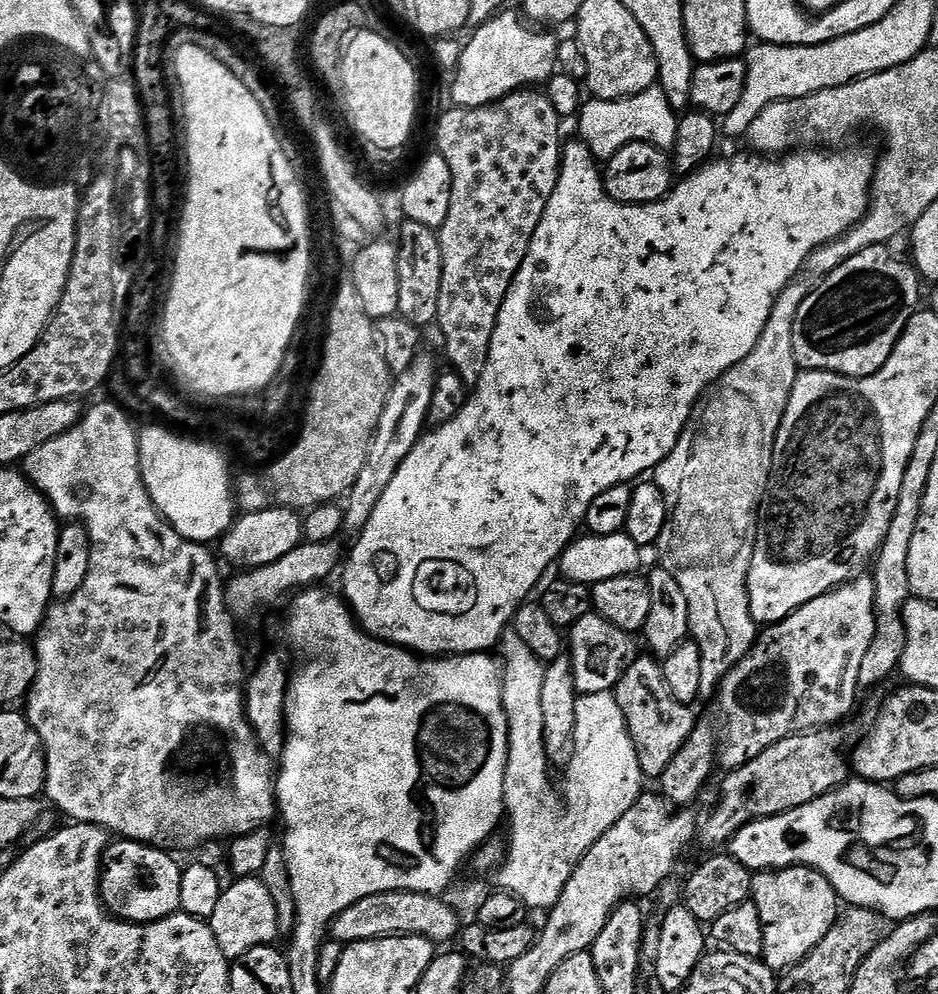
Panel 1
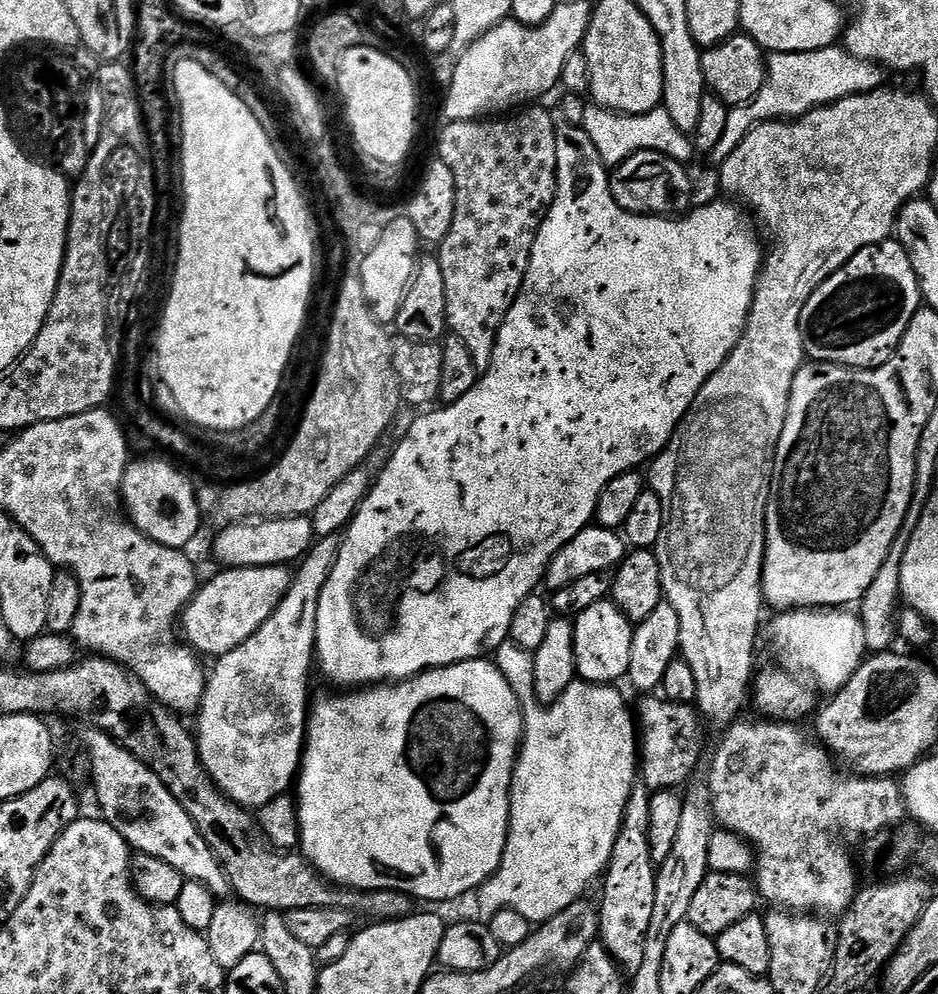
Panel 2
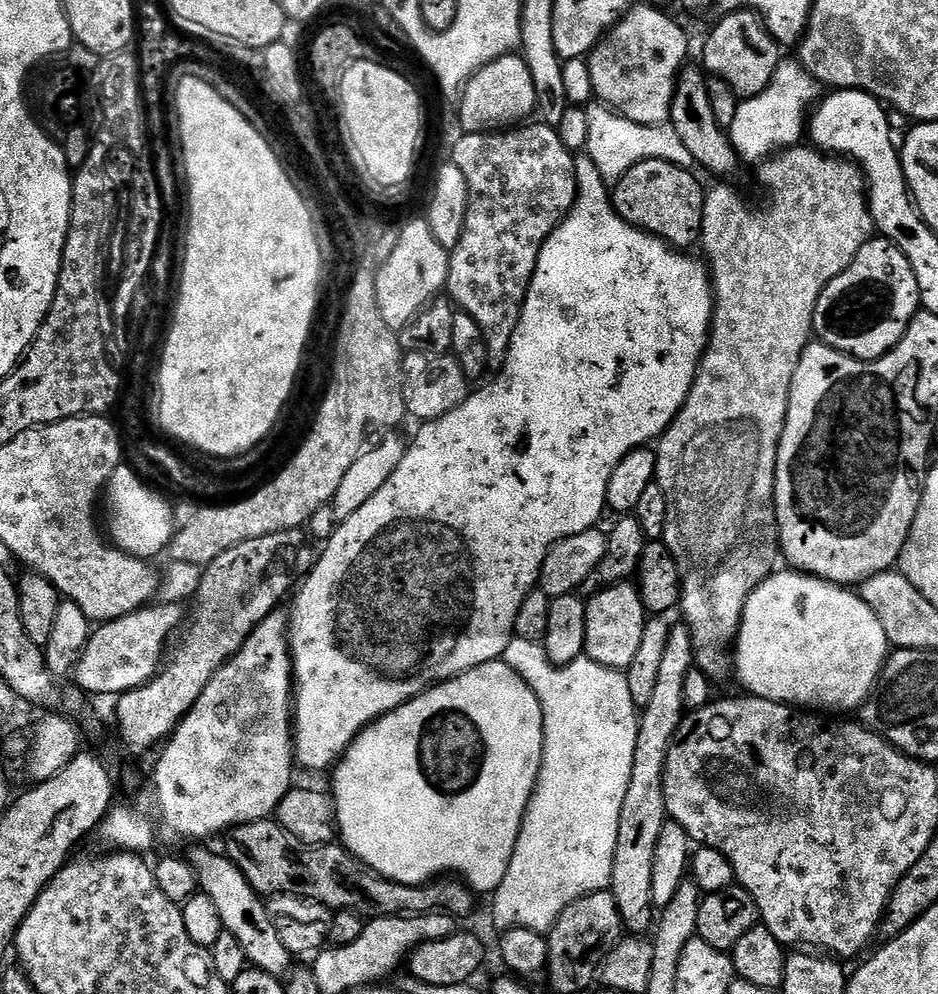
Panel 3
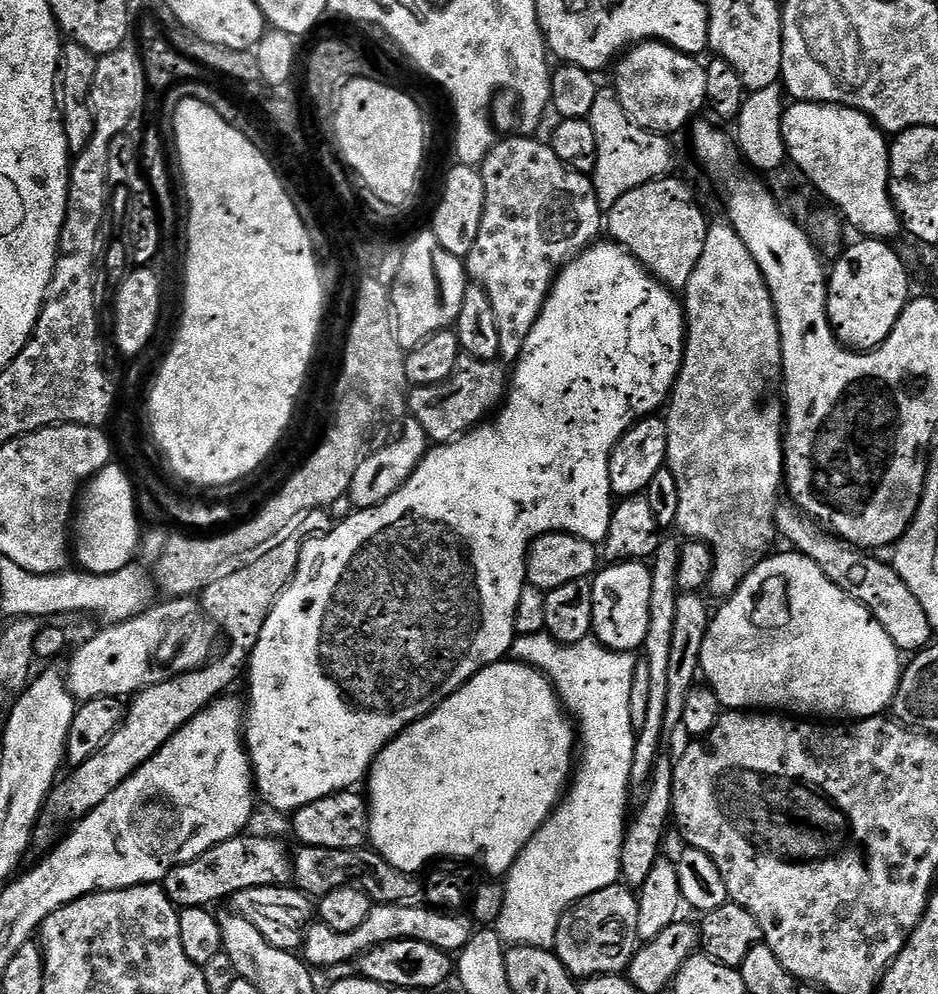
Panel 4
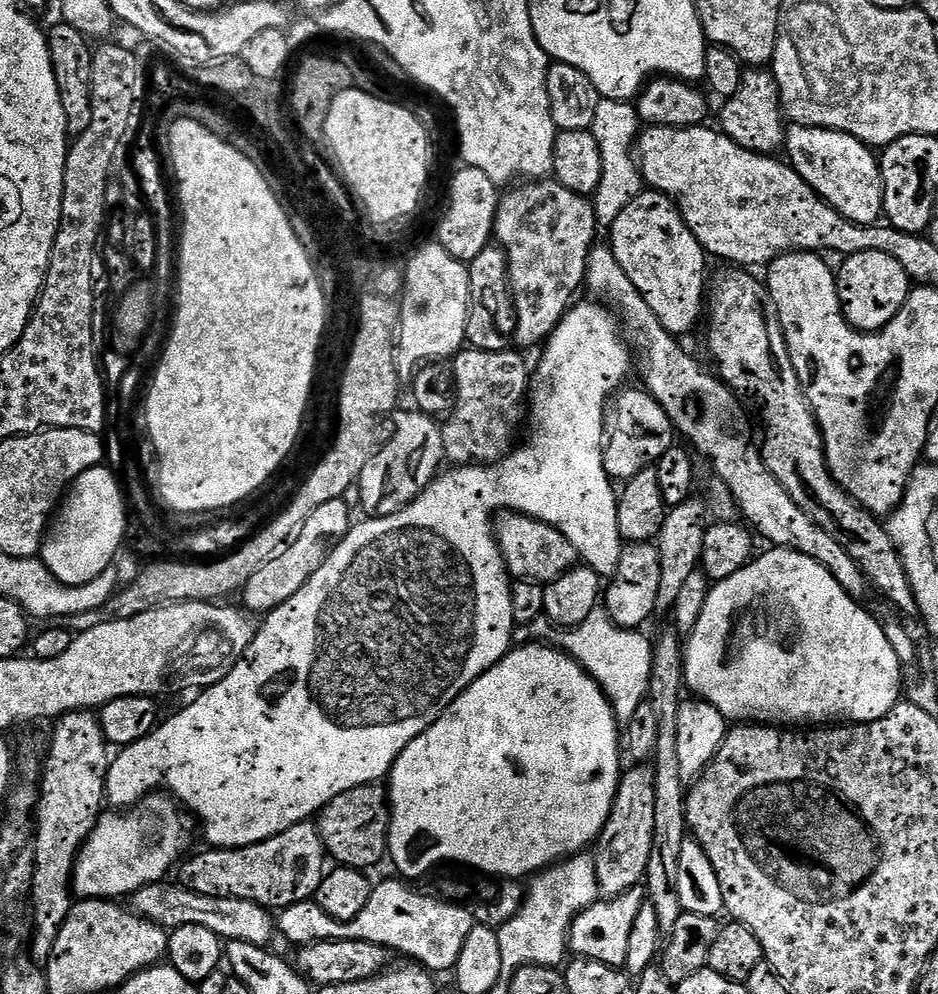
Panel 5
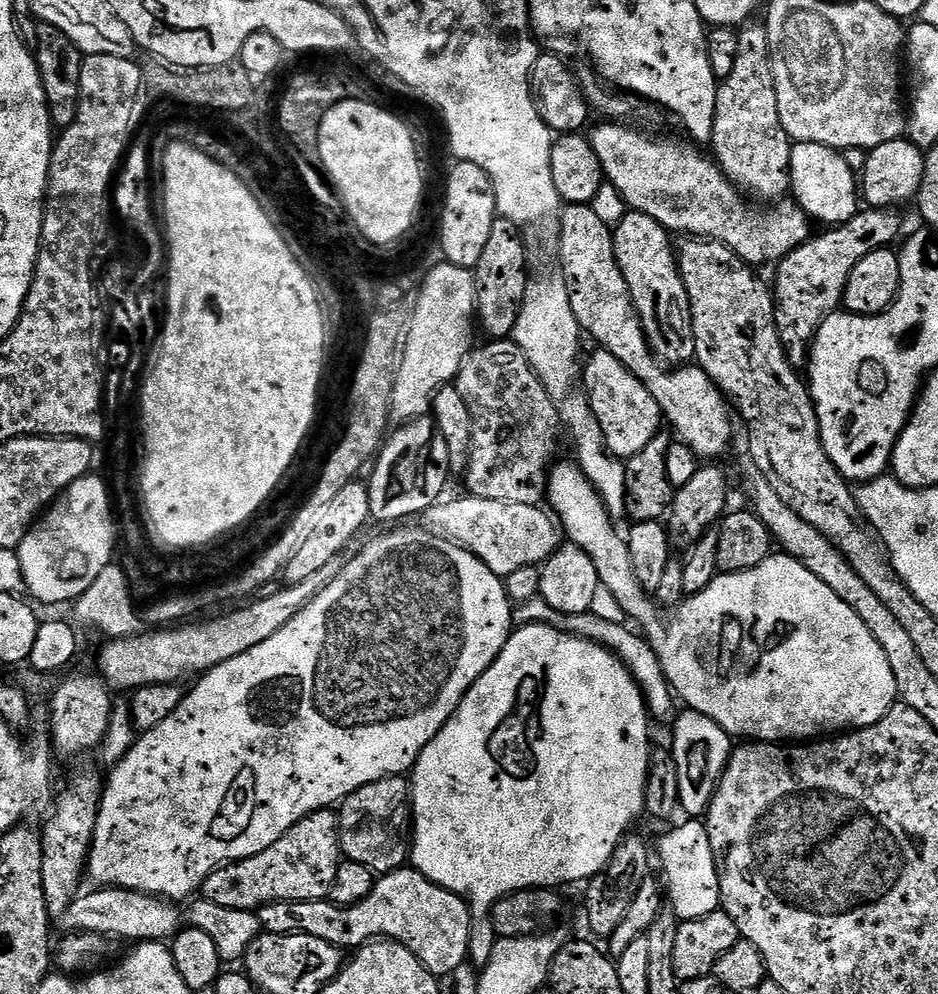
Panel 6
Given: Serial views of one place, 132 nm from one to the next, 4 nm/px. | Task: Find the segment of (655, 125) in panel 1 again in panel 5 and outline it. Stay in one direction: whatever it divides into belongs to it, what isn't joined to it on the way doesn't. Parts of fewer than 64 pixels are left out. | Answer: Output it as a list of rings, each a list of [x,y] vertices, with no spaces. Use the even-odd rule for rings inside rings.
[[[601,99],[590,130],[598,142],[598,150],[602,150],[602,182],[591,201],[597,225],[611,226],[614,218],[618,218],[642,190],[642,177],[634,155],[634,141],[642,131],[642,121],[639,111],[629,101]]]

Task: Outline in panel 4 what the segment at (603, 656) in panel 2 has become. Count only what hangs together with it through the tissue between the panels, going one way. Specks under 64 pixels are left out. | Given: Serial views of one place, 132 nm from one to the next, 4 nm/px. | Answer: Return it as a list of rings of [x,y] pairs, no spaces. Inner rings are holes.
[[[639,560],[612,562],[604,567],[595,573],[591,581],[593,596],[591,635],[603,648],[609,648],[612,652],[635,653],[643,649],[646,633],[650,630],[652,569],[647,563]]]

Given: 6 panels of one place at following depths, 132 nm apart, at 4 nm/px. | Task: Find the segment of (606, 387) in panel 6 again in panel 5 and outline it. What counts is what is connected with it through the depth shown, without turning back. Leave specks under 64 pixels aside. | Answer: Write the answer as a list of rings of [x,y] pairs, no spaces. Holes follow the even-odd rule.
[[[625,387],[615,397],[606,416],[606,443],[604,446],[604,469],[613,481],[626,482],[634,474],[653,467],[674,446],[672,439],[678,433],[672,426],[672,419],[662,410],[662,406],[643,387]]]

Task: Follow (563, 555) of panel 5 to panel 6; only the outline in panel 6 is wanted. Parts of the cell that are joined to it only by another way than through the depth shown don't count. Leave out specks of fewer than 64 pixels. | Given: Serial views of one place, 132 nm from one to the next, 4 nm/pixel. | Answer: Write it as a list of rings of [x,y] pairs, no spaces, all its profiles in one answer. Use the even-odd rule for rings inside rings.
[[[464,494],[461,500],[447,500],[425,510],[423,527],[470,550],[470,554],[490,566],[490,570],[501,578],[514,574],[514,570],[522,570],[522,566],[543,565],[562,544],[562,532],[557,521],[547,511],[544,513],[543,507],[494,502],[471,494]]]

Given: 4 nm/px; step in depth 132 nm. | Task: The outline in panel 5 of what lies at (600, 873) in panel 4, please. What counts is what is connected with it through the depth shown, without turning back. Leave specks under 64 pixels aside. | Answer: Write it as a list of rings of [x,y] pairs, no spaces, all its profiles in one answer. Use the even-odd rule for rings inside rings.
[[[597,606],[590,611],[585,621],[572,627],[553,627],[553,632],[546,637],[551,647],[573,656],[585,668],[604,690],[612,703],[612,710],[616,713],[617,721],[627,721],[638,710],[638,706],[646,703],[646,696],[641,691],[642,684],[636,680],[624,680],[636,672],[636,664],[647,665],[652,655],[653,641],[647,640],[643,631],[634,628],[619,628],[608,616],[608,609]],[[617,635],[617,636],[616,636]],[[616,636],[616,644],[612,641]],[[640,688],[640,692],[639,692]],[[591,855],[565,858],[533,875],[527,881],[524,904],[503,929],[496,932],[497,949],[502,950],[502,970],[511,974],[527,964],[556,968],[569,955],[568,931],[576,915],[601,899],[596,862]]]

